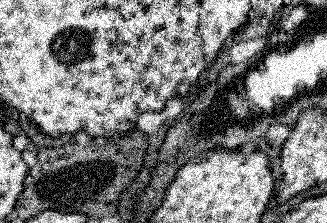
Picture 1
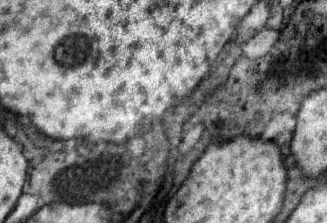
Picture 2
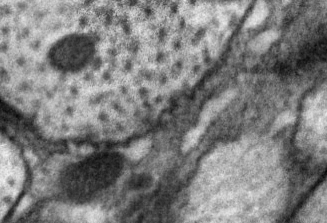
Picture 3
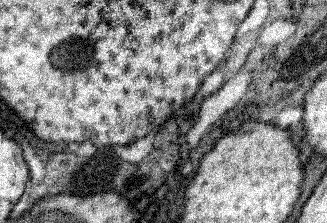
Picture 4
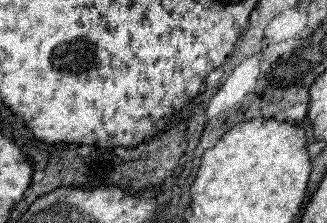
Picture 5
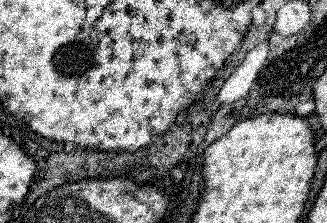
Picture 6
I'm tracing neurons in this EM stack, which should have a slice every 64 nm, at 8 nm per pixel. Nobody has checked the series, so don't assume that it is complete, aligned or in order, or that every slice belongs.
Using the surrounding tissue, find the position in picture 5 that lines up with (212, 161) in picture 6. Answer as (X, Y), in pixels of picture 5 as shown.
(212, 161)

